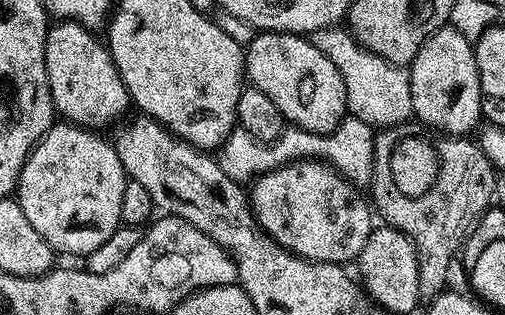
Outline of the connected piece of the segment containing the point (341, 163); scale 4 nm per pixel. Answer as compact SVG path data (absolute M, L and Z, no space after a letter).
M350 115L328 135L309 133L307 130L289 125L283 129L281 137L268 143L257 141L253 133L245 133L243 127L236 126L235 130L229 133L227 140L217 149L217 158L225 177L240 185L250 184L259 176L292 163L296 159L321 159L341 172L355 186L365 187L370 184L372 177L375 136L374 128Z

